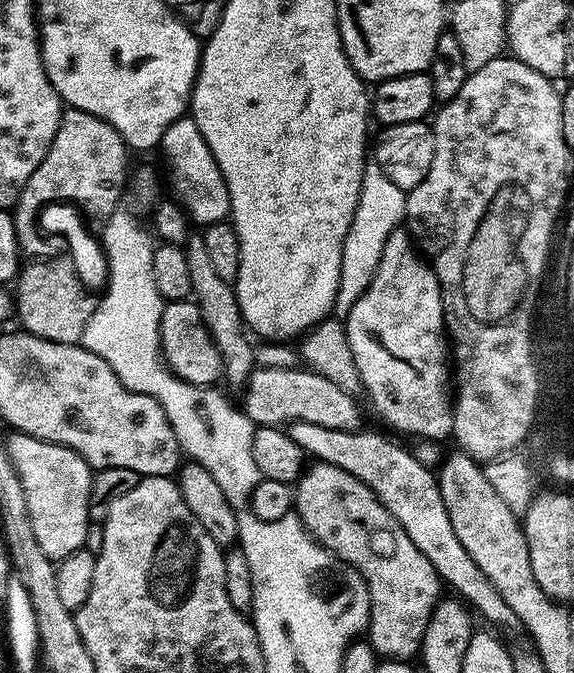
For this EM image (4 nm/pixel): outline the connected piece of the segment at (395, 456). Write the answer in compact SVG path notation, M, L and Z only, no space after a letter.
M314 419L289 423L286 431L289 438L298 442L305 457L321 464L338 466L364 483L380 499L380 505L398 521L402 530L406 530L410 542L414 542L414 546L418 546L418 550L422 550L425 558L433 564L441 581L447 587L449 584L457 592L453 592L457 597L463 598L473 609L476 607L486 619L495 618L498 597L494 582L482 574L478 562L474 562L466 546L458 542L458 534L454 534L454 526L450 526L450 514L446 514L446 502L442 502L440 481L432 468L424 468L407 447L403 448L376 432L348 432L344 428L322 426Z

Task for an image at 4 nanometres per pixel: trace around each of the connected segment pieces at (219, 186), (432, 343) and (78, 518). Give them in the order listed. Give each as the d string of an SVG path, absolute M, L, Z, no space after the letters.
M191 115L180 116L162 134L158 145L164 151L164 160L168 163L168 176L172 179L175 199L188 214L189 221L200 223L200 226L219 224L229 219L232 207L226 182L222 178L222 170L218 170L218 162L214 162L214 154L210 146L206 146L206 138L202 138L202 130L193 122Z
M403 227L394 229L390 238L386 238L386 246L370 286L353 300L356 301L346 319L350 350L353 351L363 391L368 391L377 414L394 431L409 432L412 438L439 442L444 435L447 437L452 430L454 376L450 371L450 340L444 322L444 300L429 261L421 255Z
M13 431L12 437L6 441L8 456L16 467L18 478L22 482L22 490L26 494L26 506L30 514L30 526L34 526L34 538L38 538L38 546L42 546L42 554L46 554L54 562L64 560L70 554L84 548L84 539L90 523L90 501L92 498L93 469L74 450L61 444L51 444L48 440L36 440L25 432Z

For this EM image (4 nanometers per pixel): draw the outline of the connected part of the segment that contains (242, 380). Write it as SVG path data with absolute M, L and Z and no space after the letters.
M189 235L184 253L186 254L188 269L190 269L191 299L198 306L198 310L202 314L202 322L218 350L223 379L225 381L228 379L236 387L236 390L243 389L257 365L254 344L253 341L248 341L250 332L242 318L242 310L238 306L236 289L233 285L222 282L222 277L213 269L206 251L206 242L203 235Z

